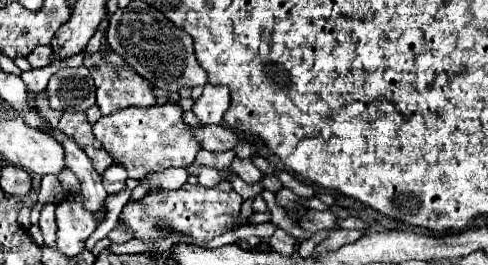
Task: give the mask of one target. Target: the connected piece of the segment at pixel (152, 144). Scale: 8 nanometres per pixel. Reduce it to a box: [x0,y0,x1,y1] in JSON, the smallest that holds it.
[93,103,201,179]

